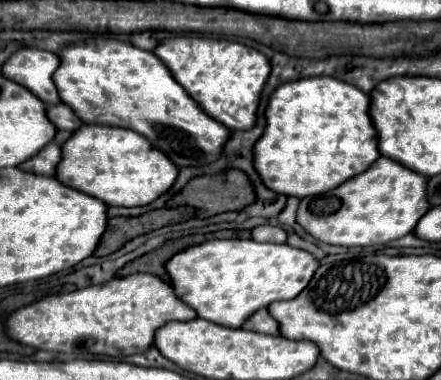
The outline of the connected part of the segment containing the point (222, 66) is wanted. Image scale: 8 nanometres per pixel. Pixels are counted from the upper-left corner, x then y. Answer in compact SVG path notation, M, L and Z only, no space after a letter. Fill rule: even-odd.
M178 35L162 40L154 48L154 54L210 118L228 130L250 130L254 126L258 98L270 74L270 62L262 52L233 40Z

